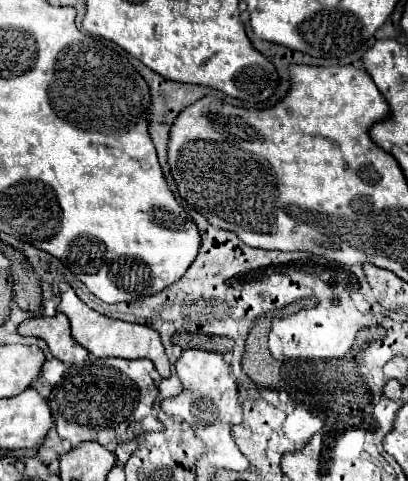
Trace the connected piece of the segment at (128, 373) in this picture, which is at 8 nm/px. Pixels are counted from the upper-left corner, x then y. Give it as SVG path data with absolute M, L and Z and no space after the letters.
M89 358L83 364L69 366L61 382L53 386L49 396L55 428L63 440L77 446L85 440L95 440L103 446L111 442L127 442L143 432L163 430L163 424L153 416L153 402L159 390L151 378L151 360L121 360L121 358Z

